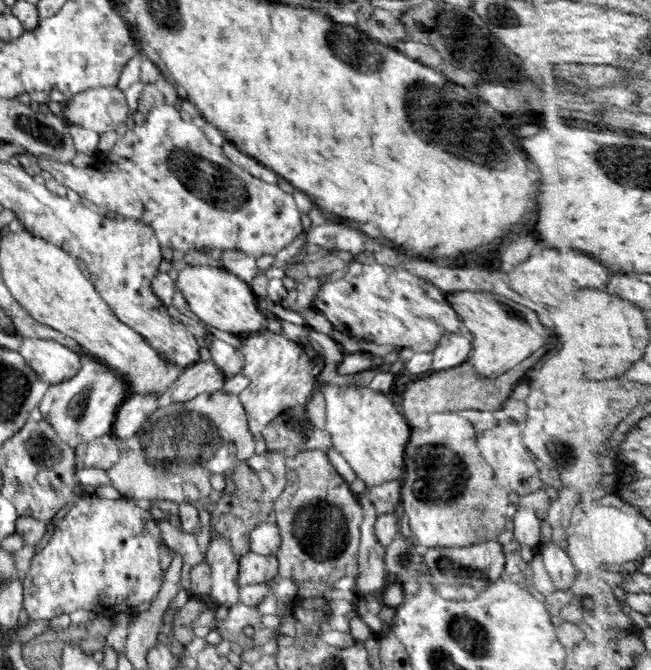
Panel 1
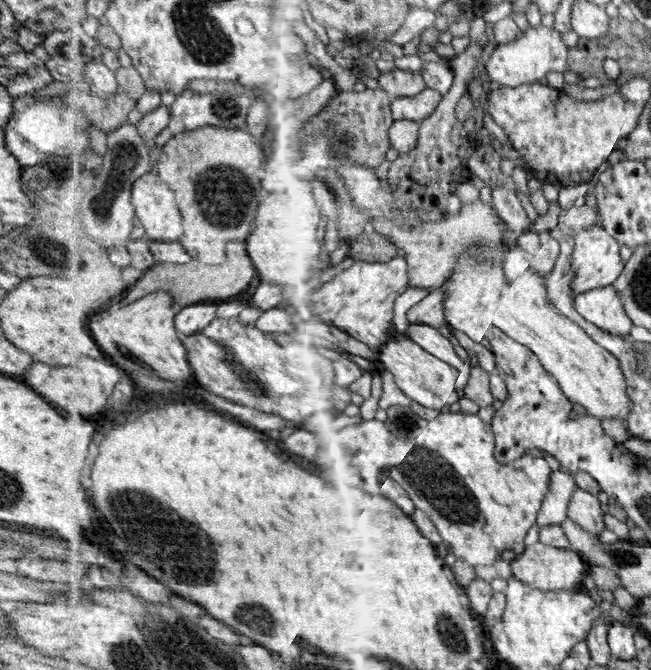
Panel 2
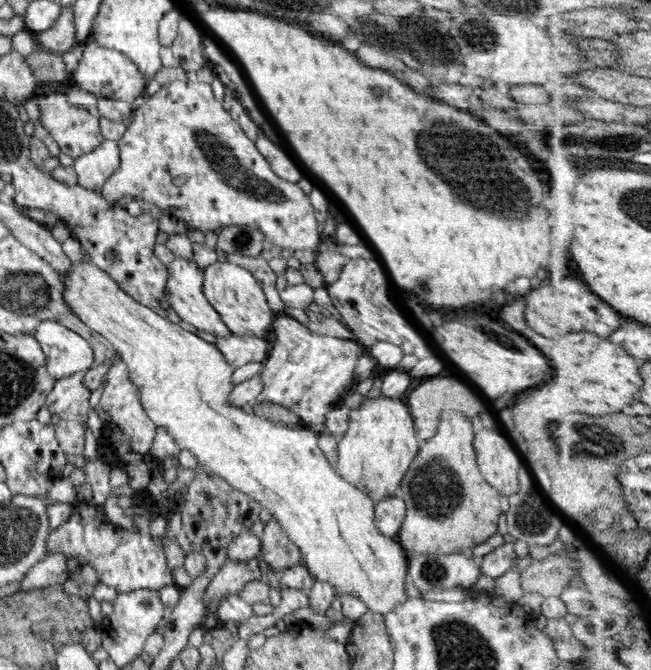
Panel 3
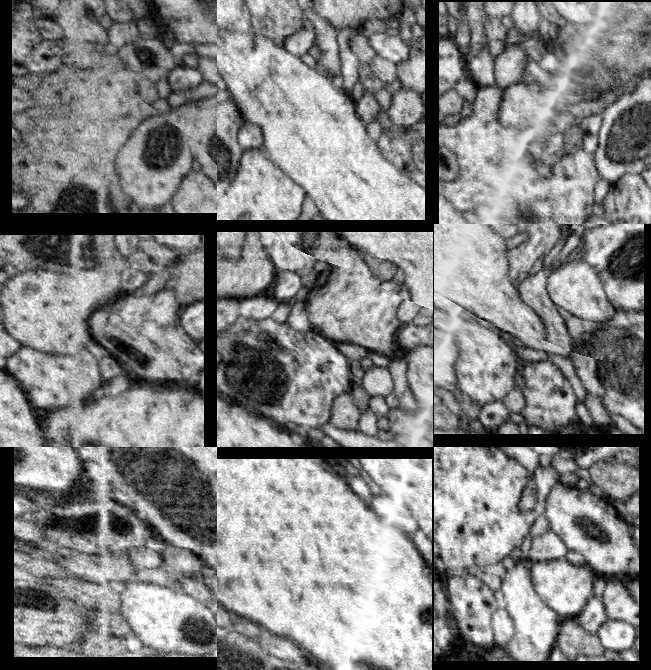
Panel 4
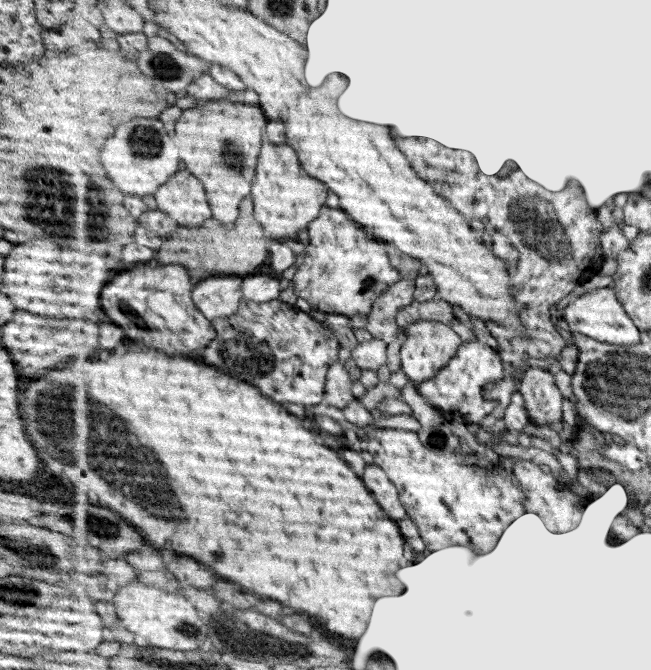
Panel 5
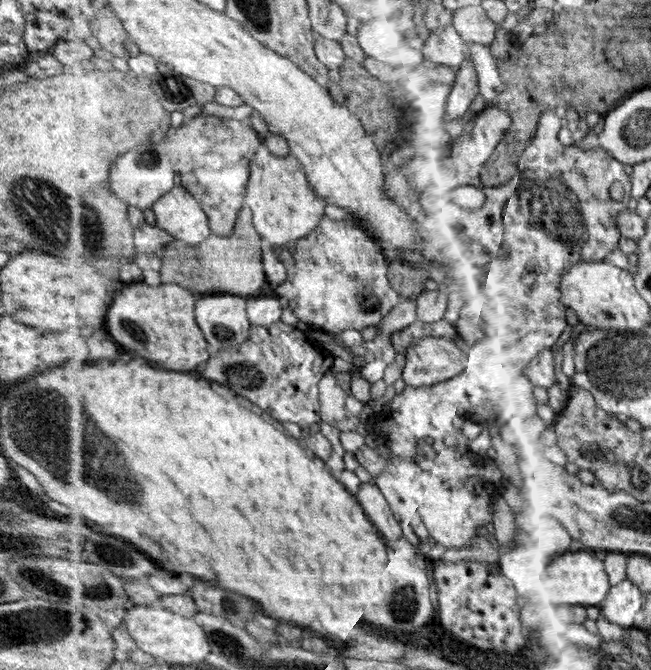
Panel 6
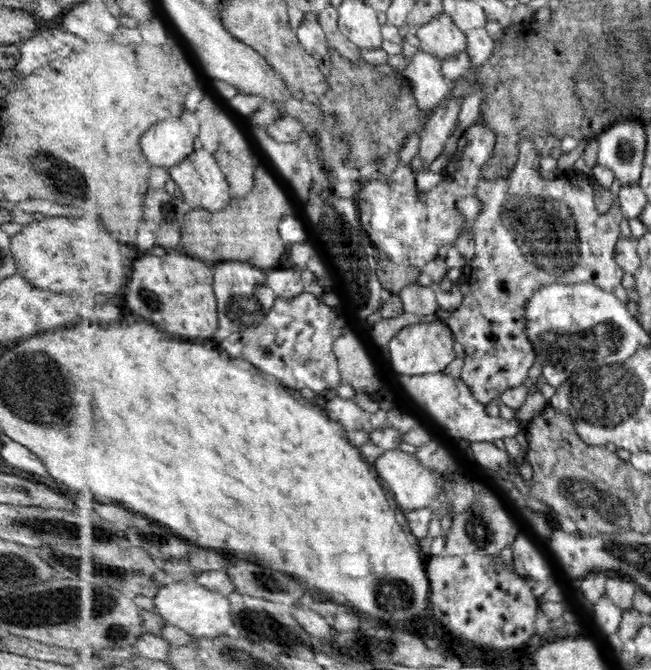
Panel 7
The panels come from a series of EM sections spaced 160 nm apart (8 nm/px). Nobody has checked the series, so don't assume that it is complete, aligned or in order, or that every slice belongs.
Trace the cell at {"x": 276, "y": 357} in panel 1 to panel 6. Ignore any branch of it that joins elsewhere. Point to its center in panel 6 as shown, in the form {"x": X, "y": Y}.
{"x": 341, "y": 282}

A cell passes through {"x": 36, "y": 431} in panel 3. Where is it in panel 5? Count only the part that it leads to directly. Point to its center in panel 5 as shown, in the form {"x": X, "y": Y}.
{"x": 645, "y": 215}

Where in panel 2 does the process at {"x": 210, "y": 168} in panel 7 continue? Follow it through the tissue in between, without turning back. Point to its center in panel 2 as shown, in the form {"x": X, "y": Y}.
{"x": 158, "y": 208}

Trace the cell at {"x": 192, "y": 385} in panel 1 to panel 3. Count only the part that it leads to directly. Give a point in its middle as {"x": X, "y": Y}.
{"x": 237, "y": 349}

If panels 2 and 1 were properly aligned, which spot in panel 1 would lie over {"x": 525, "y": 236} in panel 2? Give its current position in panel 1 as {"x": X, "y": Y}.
{"x": 130, "y": 456}

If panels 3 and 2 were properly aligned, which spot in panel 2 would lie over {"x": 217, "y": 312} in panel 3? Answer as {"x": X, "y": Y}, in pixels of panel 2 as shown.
{"x": 438, "y": 355}

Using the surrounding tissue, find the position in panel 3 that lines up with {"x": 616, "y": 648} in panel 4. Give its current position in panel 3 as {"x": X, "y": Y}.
{"x": 45, "y": 7}

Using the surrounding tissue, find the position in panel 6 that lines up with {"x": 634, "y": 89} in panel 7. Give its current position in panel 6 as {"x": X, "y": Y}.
{"x": 645, "y": 66}

